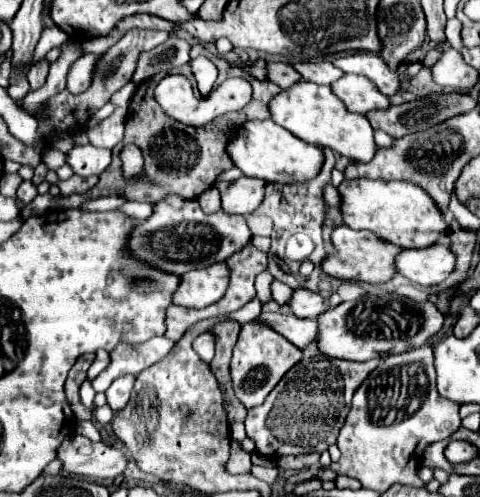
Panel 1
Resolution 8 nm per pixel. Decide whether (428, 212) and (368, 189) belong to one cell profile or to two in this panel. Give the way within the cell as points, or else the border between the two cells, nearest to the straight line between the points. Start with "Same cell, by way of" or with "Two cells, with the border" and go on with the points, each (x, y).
Same cell, by way of (398, 211)

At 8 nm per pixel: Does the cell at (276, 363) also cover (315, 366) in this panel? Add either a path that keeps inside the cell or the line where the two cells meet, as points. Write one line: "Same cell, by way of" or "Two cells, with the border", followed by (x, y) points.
Two cells, with the border (248, 410), (262, 405), (266, 397), (272, 392), (272, 389), (303, 358)

